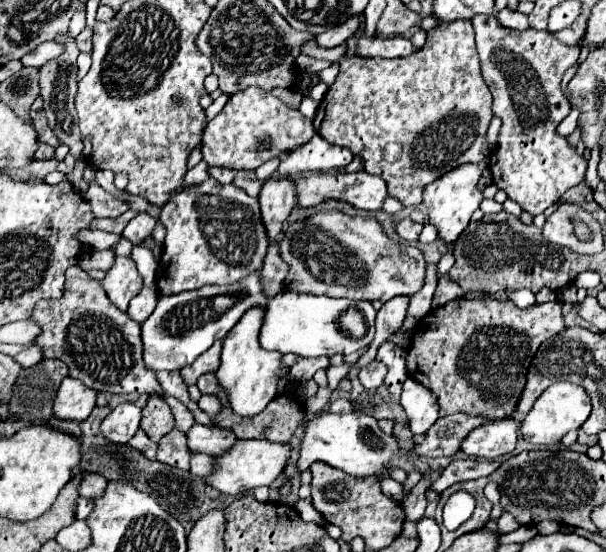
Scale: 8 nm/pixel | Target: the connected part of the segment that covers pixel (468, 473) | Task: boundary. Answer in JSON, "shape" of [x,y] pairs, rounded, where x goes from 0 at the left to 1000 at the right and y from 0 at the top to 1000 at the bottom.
{"shape":[[[752,832],[746,835],[726,861],[726,868],[713,879],[716,889],[729,893],[733,886],[739,886],[749,875],[759,871],[772,871],[772,868],[789,868],[799,861],[809,861],[812,853],[822,850],[822,839],[809,839],[809,835],[792,835],[792,832]]]}

